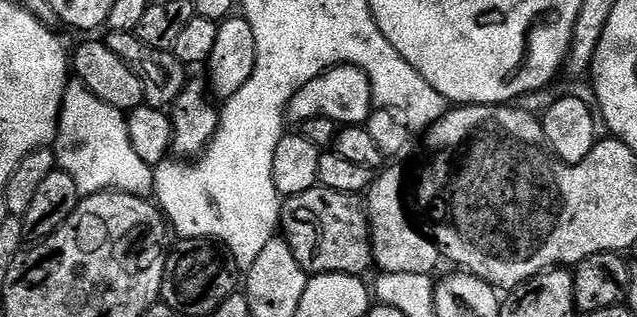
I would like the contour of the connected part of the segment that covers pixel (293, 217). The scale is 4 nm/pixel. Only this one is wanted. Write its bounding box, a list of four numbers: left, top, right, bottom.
[280,188,374,275]

